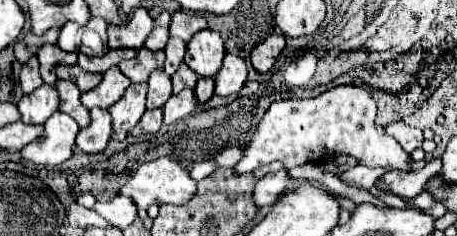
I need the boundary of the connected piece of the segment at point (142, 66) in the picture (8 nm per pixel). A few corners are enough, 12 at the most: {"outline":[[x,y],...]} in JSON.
{"outline":[[136,50],[118,68],[132,82],[146,82],[162,68],[164,52]]}

